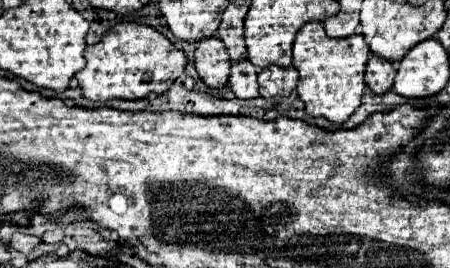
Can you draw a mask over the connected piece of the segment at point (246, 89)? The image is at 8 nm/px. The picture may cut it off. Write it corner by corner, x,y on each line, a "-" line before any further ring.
242,60
240,64
232,64
228,86
240,100
258,98
258,82
256,82
256,66
250,60

